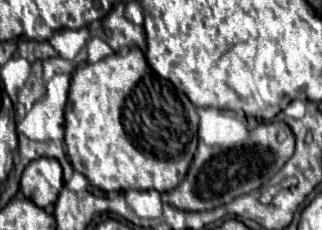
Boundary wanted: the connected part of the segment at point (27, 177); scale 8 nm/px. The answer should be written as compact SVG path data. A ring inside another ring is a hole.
M33 160L21 176L21 192L39 208L55 204L63 188L63 172L57 160Z

